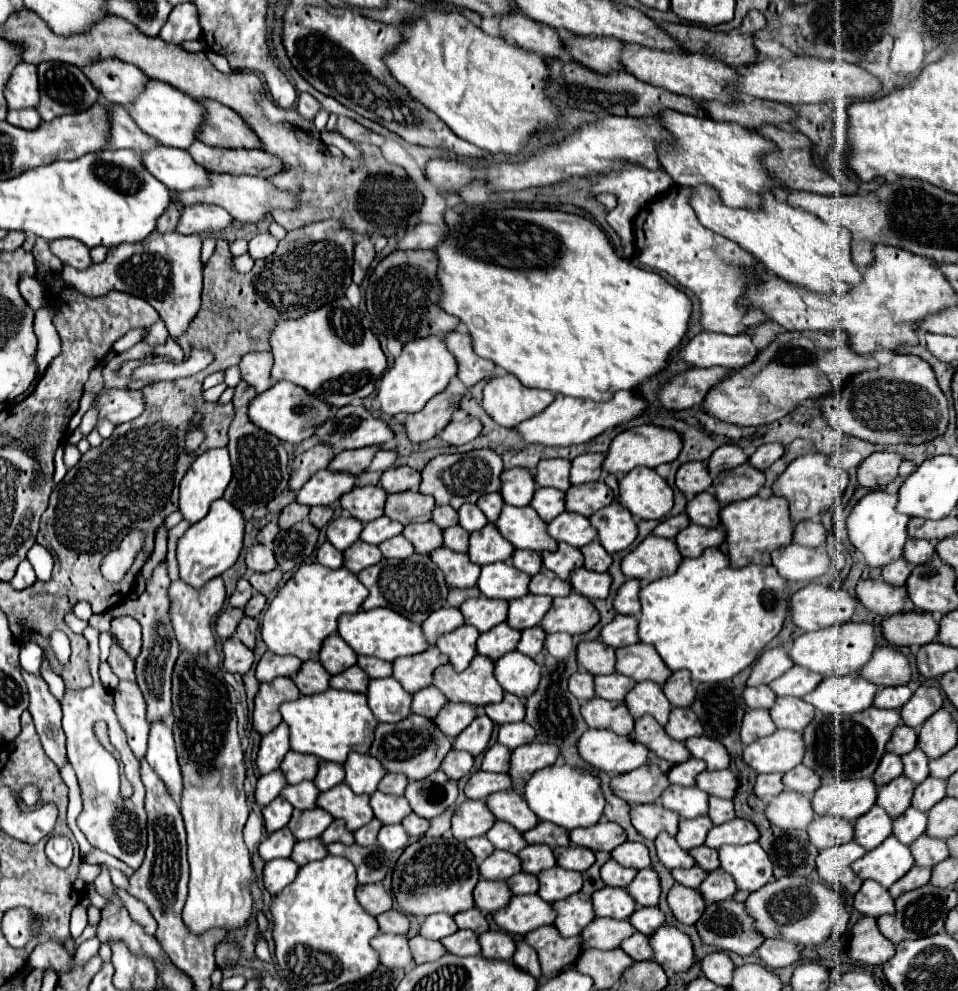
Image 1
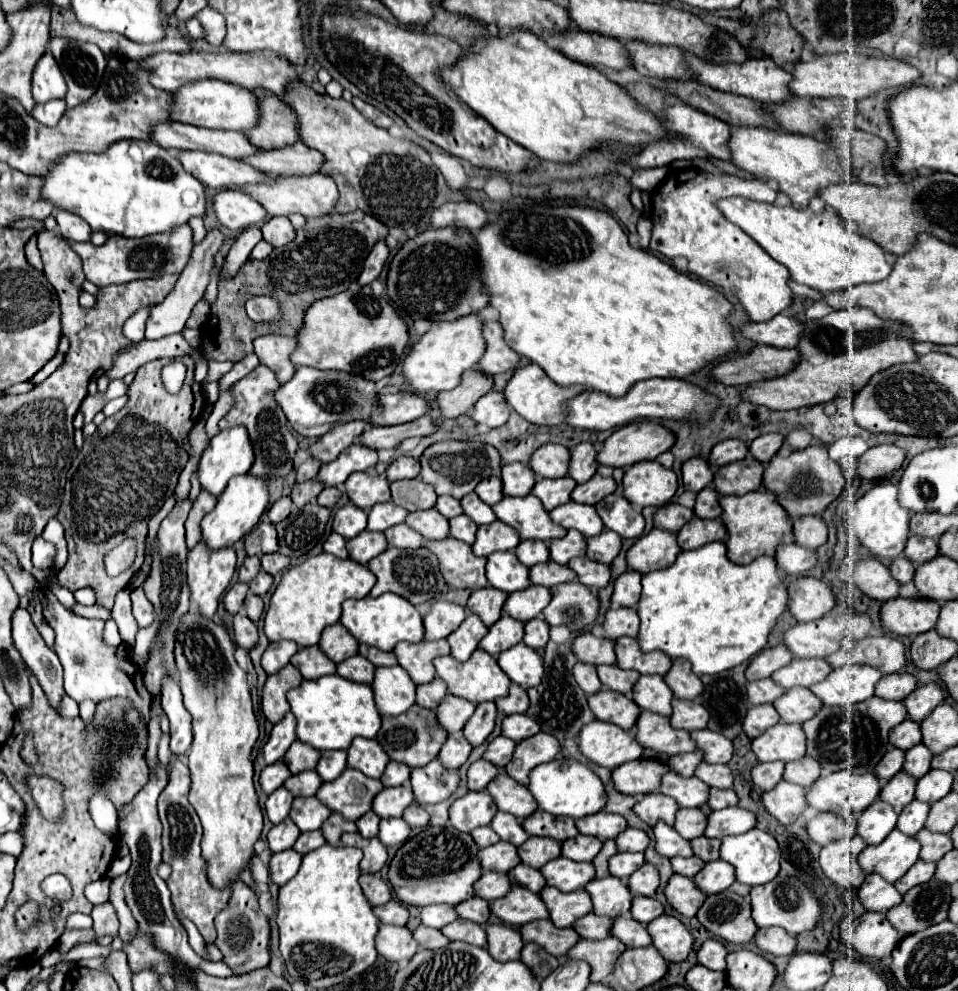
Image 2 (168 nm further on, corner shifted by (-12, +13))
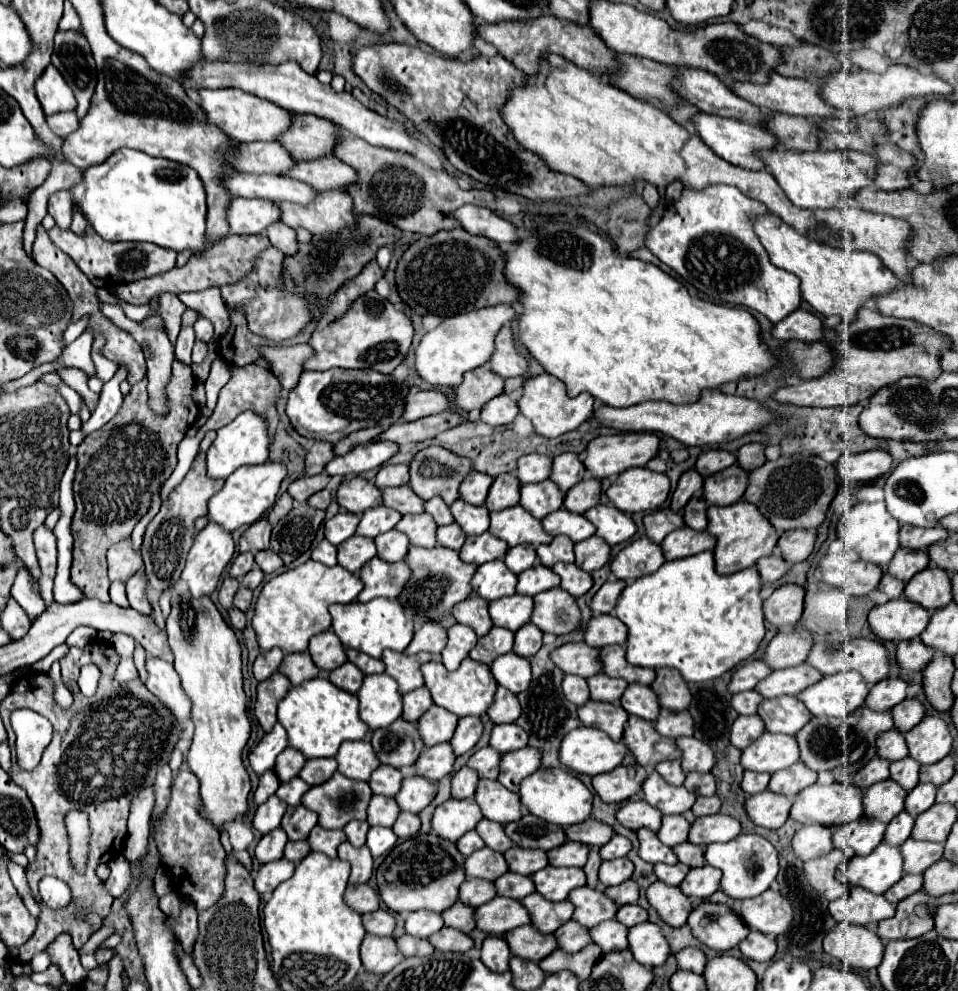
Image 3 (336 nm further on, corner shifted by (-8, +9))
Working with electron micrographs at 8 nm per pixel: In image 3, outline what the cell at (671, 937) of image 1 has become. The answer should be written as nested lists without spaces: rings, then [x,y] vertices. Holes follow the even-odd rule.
[[[642,922],[628,930],[628,950],[636,962],[644,966],[662,966],[670,956],[670,946],[662,936],[660,928],[652,922]]]

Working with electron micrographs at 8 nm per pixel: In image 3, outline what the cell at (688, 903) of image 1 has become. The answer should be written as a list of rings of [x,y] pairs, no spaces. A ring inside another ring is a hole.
[[[654,882],[648,886],[646,896],[650,906],[658,912],[658,916],[666,924],[674,928],[686,924],[686,918],[692,912],[692,900],[684,896],[678,886],[672,888],[672,886],[666,886],[664,882]]]

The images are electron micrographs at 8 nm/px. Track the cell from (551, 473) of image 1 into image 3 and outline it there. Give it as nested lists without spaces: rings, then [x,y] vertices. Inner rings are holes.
[[[526,454],[518,460],[516,476],[522,484],[528,482],[542,482],[550,476],[552,470],[552,458],[544,454]]]

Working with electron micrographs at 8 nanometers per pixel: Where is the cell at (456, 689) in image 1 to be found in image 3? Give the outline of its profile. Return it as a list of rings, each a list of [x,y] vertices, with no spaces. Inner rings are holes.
[[[466,658],[460,664],[460,668],[454,672],[448,672],[440,660],[430,660],[422,666],[422,674],[424,674],[424,686],[430,690],[434,704],[456,714],[458,718],[482,716],[488,710],[488,706],[492,704],[494,692],[498,688],[498,684],[490,672],[490,666],[482,664],[482,662],[474,662],[472,658]]]

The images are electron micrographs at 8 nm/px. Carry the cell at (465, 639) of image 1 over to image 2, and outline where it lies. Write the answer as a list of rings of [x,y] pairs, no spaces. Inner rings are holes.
[[[468,614],[468,618],[458,626],[458,630],[454,630],[448,636],[452,656],[458,662],[466,662],[472,656],[472,652],[478,648],[478,642],[486,636],[486,632],[488,628],[484,626],[484,622],[476,618],[476,614]]]

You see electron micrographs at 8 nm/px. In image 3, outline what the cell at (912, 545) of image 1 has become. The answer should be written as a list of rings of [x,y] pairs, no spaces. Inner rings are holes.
[[[900,548],[890,566],[888,566],[888,572],[890,574],[896,574],[896,578],[900,578],[902,582],[908,582],[914,574],[918,574],[920,570],[924,570],[928,566],[930,558],[926,552],[922,550],[908,550],[908,548]]]

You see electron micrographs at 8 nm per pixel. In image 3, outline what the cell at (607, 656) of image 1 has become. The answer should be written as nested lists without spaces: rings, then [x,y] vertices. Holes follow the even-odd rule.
[[[586,642],[564,644],[552,650],[552,662],[564,672],[582,678],[590,678],[602,672],[602,662],[598,656],[598,648],[588,646]]]

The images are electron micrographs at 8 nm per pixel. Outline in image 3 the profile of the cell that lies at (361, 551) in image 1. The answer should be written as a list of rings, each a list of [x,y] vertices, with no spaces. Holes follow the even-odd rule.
[[[352,536],[344,544],[338,544],[338,564],[348,572],[358,572],[368,560],[376,556],[374,540],[364,536]]]

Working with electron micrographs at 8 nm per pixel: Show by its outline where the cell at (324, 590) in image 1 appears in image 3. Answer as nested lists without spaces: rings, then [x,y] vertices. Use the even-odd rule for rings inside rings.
[[[308,560],[306,564],[286,570],[272,580],[268,580],[256,600],[252,628],[258,638],[260,650],[268,652],[270,648],[280,648],[284,654],[306,652],[308,640],[330,628],[332,616],[328,612],[330,604],[348,604],[358,598],[364,584],[352,572],[342,566],[324,566],[320,562]]]

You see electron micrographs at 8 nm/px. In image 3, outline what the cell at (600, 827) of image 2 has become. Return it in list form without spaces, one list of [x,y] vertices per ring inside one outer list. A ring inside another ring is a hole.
[[[588,818],[580,824],[568,826],[566,830],[566,838],[574,840],[574,842],[582,842],[586,846],[604,846],[610,838],[612,838],[612,828],[604,822],[598,822],[594,818]]]

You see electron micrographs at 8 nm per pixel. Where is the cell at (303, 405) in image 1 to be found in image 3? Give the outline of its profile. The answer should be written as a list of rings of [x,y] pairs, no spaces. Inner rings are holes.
[[[332,368],[326,372],[302,372],[298,386],[290,390],[286,414],[298,434],[336,442],[350,432],[378,426],[384,418],[400,422],[410,388],[408,380],[398,382],[390,374],[380,374],[376,370]]]

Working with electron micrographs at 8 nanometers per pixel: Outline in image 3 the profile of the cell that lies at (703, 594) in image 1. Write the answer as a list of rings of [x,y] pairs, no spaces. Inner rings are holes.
[[[700,552],[684,560],[664,562],[654,574],[642,576],[628,584],[616,602],[614,614],[628,628],[626,660],[634,666],[652,670],[664,666],[676,668],[686,682],[720,678],[724,672],[752,656],[766,634],[762,598],[758,596],[760,586],[762,582],[754,566],[734,572],[732,576],[716,574],[712,552]]]

